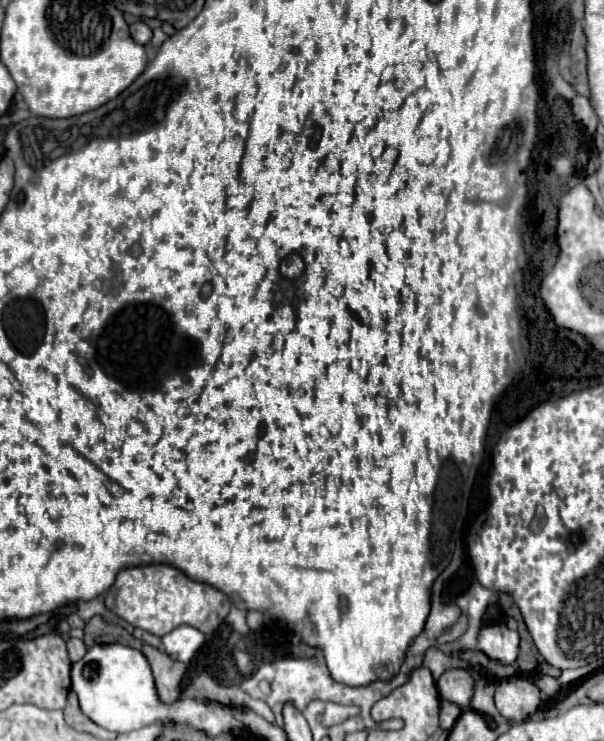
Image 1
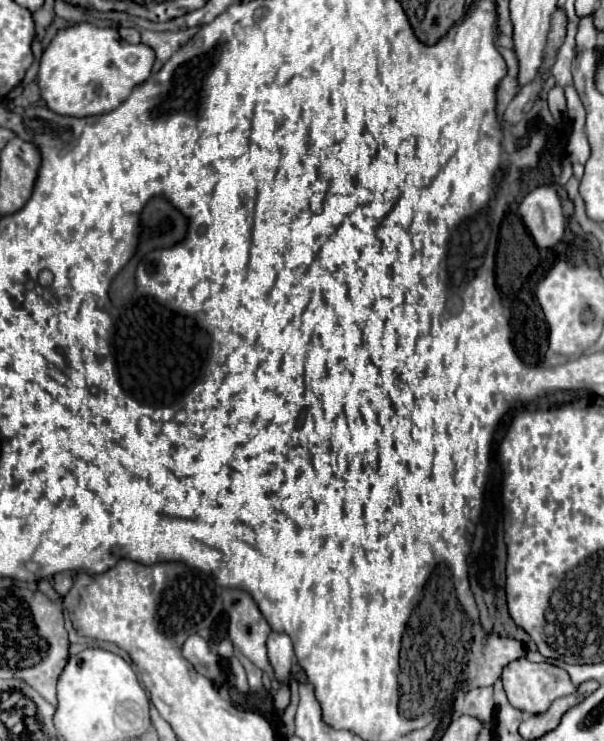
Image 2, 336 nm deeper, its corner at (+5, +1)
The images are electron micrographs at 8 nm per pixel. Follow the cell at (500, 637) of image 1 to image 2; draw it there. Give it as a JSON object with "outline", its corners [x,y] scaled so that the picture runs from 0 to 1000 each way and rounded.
{"outline":[[[871,887],[848,892],[834,906],[831,906],[831,922],[834,922],[834,933],[848,949],[848,954],[871,960],[877,965],[891,965],[907,960],[907,954],[937,938],[954,935],[954,924],[944,919],[944,911],[930,903],[921,900],[914,895],[881,895]]]}

